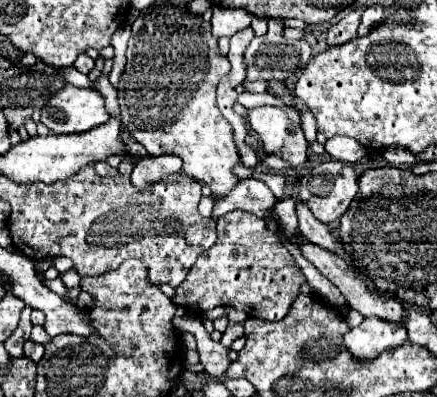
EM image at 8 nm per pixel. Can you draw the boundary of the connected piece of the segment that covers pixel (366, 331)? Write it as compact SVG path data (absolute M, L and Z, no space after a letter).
M377 316L365 318L357 328L351 328L345 334L345 346L355 358L363 362L373 360L383 350L395 348L405 340L407 340L407 330L403 324L387 322Z

